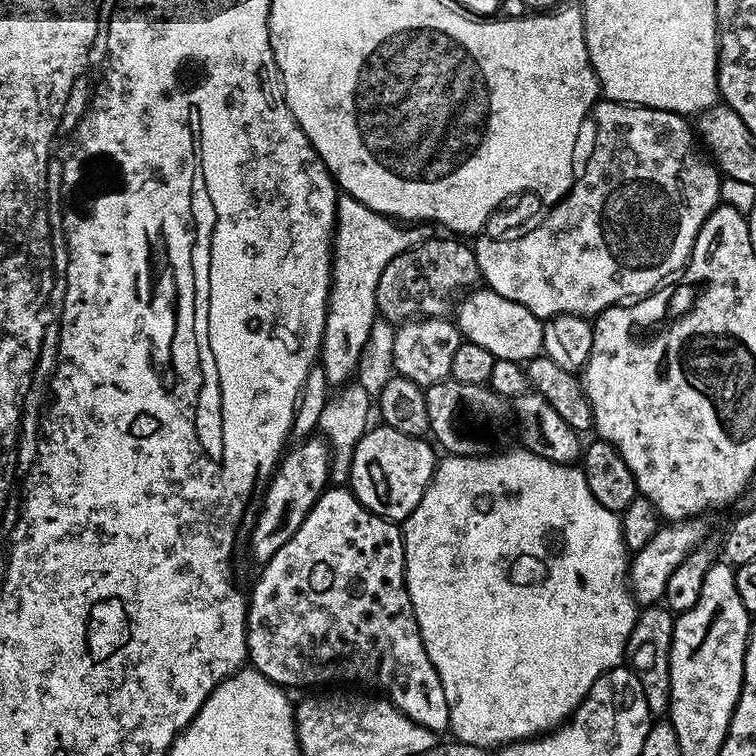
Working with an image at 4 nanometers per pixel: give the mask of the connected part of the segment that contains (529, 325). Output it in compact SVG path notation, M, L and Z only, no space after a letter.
M487 286L469 291L459 301L454 312L454 323L464 340L490 350L490 354L496 359L527 362L541 355L544 346L544 326L540 317L530 314L530 310L526 310L526 306L518 302L510 302L510 298L502 298L502 294L492 291Z

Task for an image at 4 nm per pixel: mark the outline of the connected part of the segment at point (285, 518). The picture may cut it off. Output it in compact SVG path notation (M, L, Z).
M313 434L294 444L283 453L276 471L267 481L268 489L264 492L256 525L252 528L252 556L260 566L267 564L274 554L278 554L278 550L282 550L282 546L286 546L286 542L290 542L290 538L294 538L294 534L298 534L298 526L306 522L306 514L310 514L314 502L318 502L330 484L328 475L332 469L332 452L327 440Z

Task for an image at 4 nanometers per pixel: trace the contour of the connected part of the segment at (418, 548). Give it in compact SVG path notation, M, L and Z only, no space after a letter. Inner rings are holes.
M519 451L504 452L501 456L445 455L437 463L418 506L414 506L402 524L404 580L408 584L410 602L418 618L418 630L422 634L426 654L430 654L430 662L434 662L438 678L442 678L442 690L446 690L448 695L448 727L459 743L477 744L485 750L543 736L565 723L586 698L596 679L611 668L621 667L638 615L636 597L630 587L630 553L624 547L619 515L606 510L606 506L590 494L590 486L586 486L586 478L579 467L555 464L533 452Z

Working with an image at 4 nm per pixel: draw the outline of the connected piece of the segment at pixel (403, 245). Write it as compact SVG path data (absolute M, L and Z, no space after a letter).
M347 194L336 198L336 231L332 257L332 291L328 293L328 313L324 327L324 343L318 357L329 385L349 383L355 377L364 348L372 336L372 327L378 319L376 287L382 270L390 266L398 254L417 248L429 239L429 225L401 226L395 219L370 210L358 198Z

